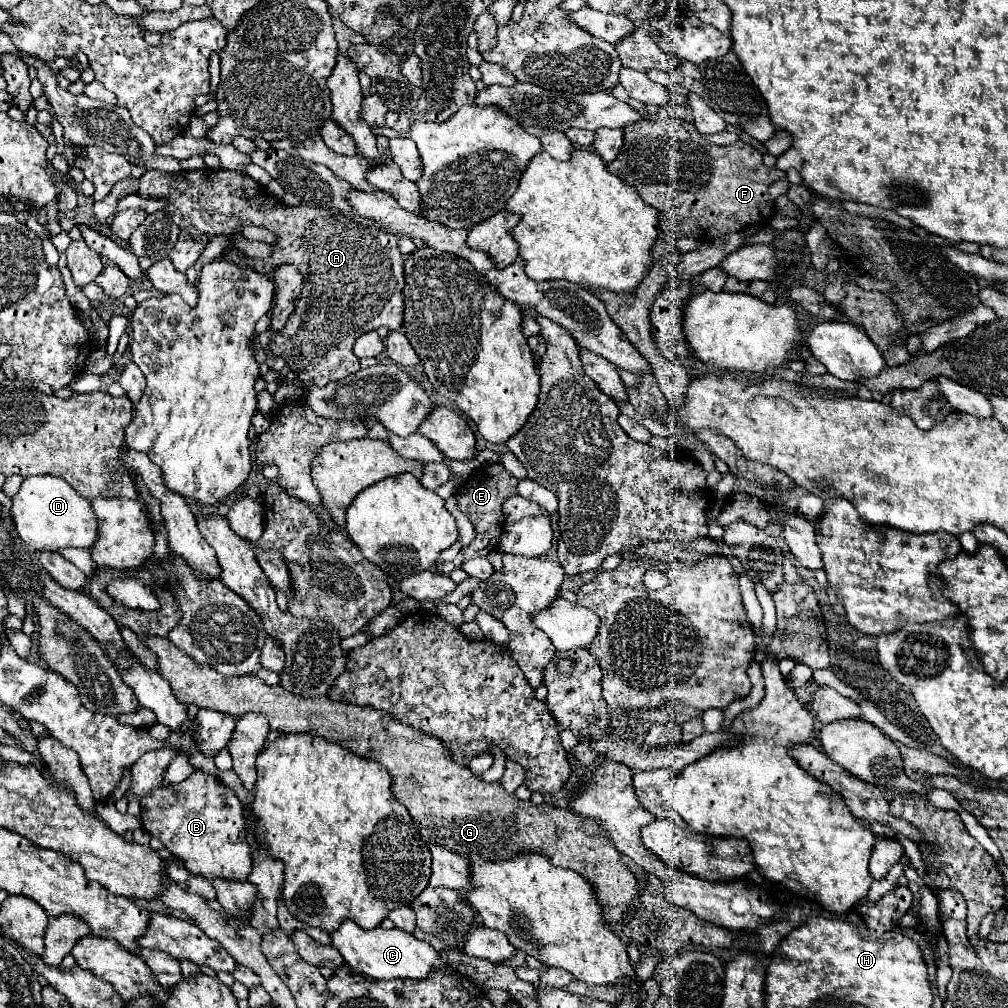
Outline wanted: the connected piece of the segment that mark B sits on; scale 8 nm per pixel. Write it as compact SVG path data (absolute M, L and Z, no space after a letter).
M196 770L176 786L162 786L152 790L144 798L140 798L140 820L142 820L142 828L150 836L160 838L160 842L172 852L172 856L182 860L188 872L200 874L206 880L212 878L242 880L242 882L248 880L252 872L252 856L250 856L250 846L246 842L242 804L236 798L236 794L220 782L220 778Z

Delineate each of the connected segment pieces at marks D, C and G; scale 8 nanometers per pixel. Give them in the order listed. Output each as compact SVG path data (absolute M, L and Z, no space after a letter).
M30 476L24 478L18 494L12 496L12 520L18 538L36 552L60 550L60 548L90 548L96 538L96 518L88 500L76 494L76 490L54 476Z
M344 920L344 924L340 924L336 932L332 932L332 946L340 950L340 954L344 956L346 964L352 970L362 972L376 980L392 980L392 978L426 980L428 974L436 968L442 972L452 972L452 968L446 962L442 962L436 950L432 950L422 940L416 940L408 932L400 932L398 928L392 928L392 930L374 928L364 932L358 924L352 924L352 920Z
M150 636L146 646L158 656L160 672L170 682L174 696L186 706L196 704L198 708L218 710L236 718L256 712L268 718L270 730L320 736L362 758L380 762L392 776L392 794L402 806L406 806L426 844L444 846L464 858L480 854L486 862L510 860L520 852L544 854L554 866L570 868L592 884L606 922L620 922L626 908L632 904L634 894L636 904L640 904L640 890L634 874L622 862L622 854L614 844L608 842L608 836L600 832L596 820L588 820L550 804L536 806L532 802L522 802L514 794L508 794L498 782L482 782L482 778L472 776L466 766L456 764L434 736L414 732L386 712L340 704L328 696L304 700L292 696L292 692L284 692L284 688L268 686L254 674L240 678L220 676L214 668L208 668L208 664L196 664L168 638Z

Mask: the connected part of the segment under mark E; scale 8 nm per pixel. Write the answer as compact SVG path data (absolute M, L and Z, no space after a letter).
M486 464L482 468L478 468L478 472L474 472L460 488L458 488L458 508L468 516L468 520L474 524L476 530L476 538L460 550L460 554L450 560L450 562L442 562L438 564L438 572L448 576L454 568L458 568L462 564L462 560L466 558L476 558L476 556L488 556L492 550L498 548L498 540L500 540L500 532L504 528L504 514L502 514L502 504L508 500L508 496L516 496L516 486L518 480L508 476L508 472L504 472L502 464Z

